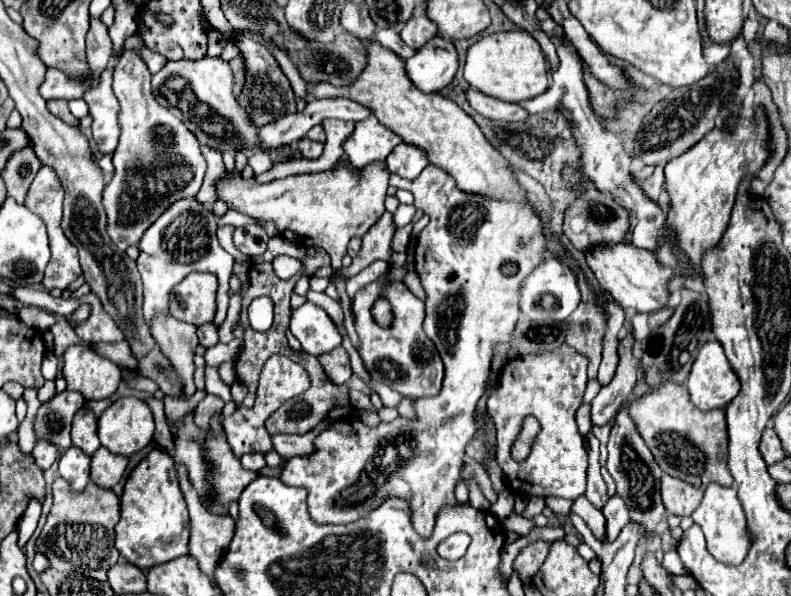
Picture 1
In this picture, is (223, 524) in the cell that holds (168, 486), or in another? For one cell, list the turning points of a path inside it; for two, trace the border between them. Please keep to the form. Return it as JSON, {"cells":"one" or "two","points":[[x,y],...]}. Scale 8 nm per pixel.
{"cells":"two","points":[[178,468],[177,475],[179,476],[179,485],[182,494],[184,495],[185,503],[187,504],[189,510],[191,522],[189,555]]}

